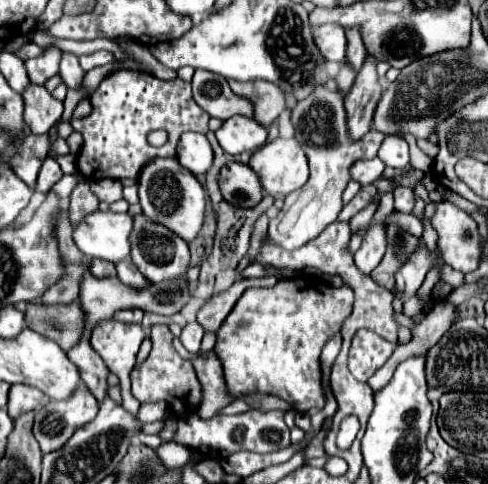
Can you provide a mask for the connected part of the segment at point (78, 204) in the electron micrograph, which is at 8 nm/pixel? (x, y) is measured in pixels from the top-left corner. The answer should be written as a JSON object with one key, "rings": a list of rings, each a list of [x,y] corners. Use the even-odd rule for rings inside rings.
{"rings":[[[87,182],[77,184],[77,188],[71,194],[71,204],[69,204],[69,220],[71,220],[71,226],[75,228],[77,222],[85,220],[87,214],[97,212],[97,210],[99,210],[99,200],[89,190],[89,184]]]}

